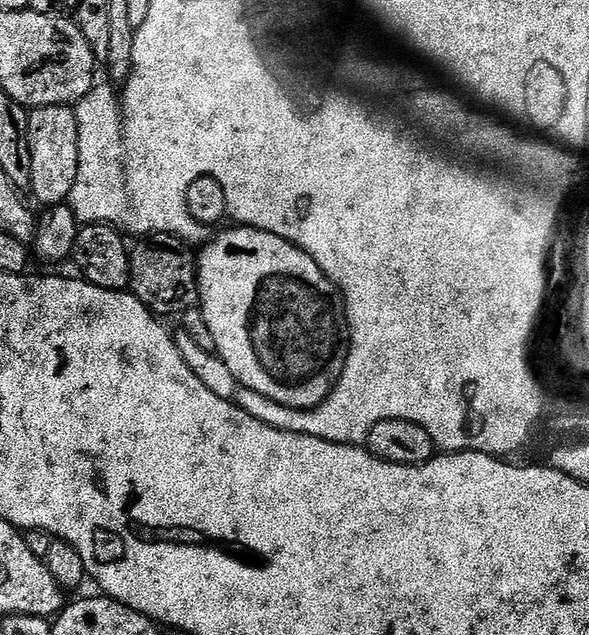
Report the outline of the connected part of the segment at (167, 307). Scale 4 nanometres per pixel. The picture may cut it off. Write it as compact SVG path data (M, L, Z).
M158 234L135 241L130 255L130 291L149 308L157 318L164 316L183 317L184 312L199 305L200 283L198 282L198 256L188 245L187 239L179 236Z

